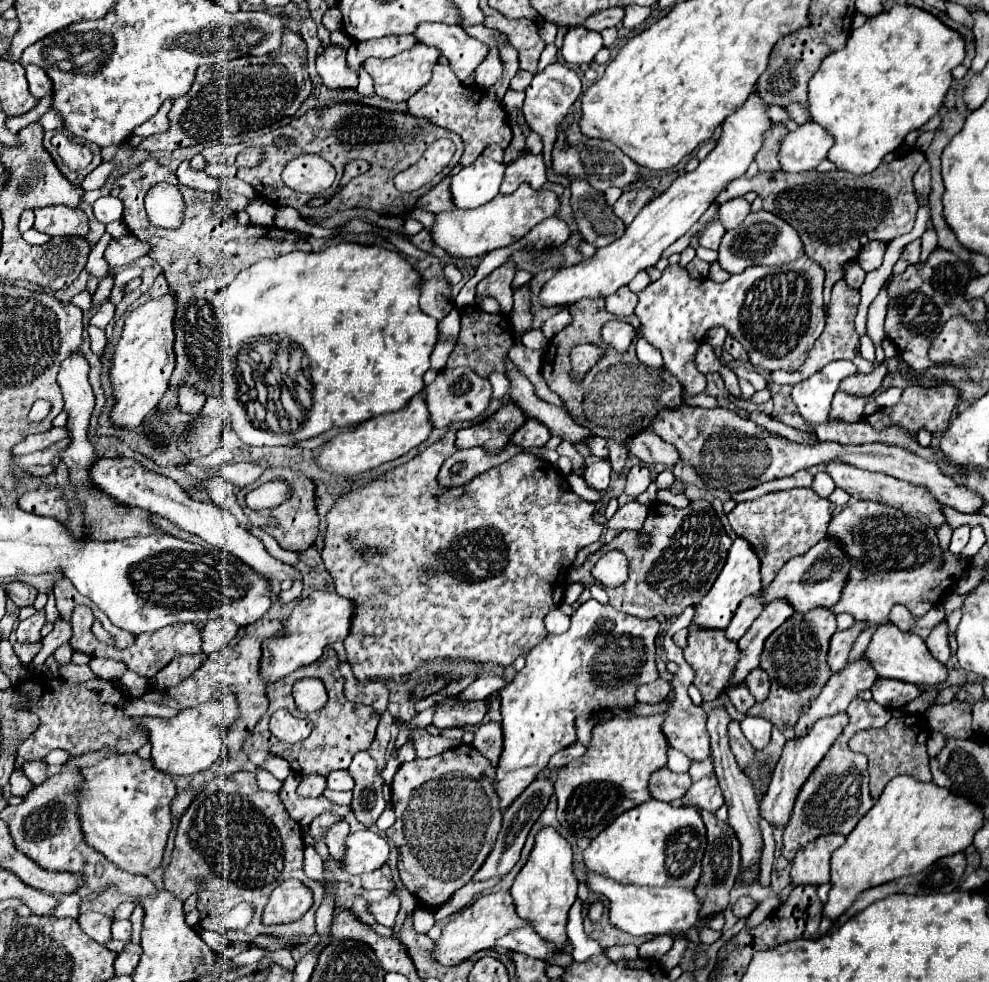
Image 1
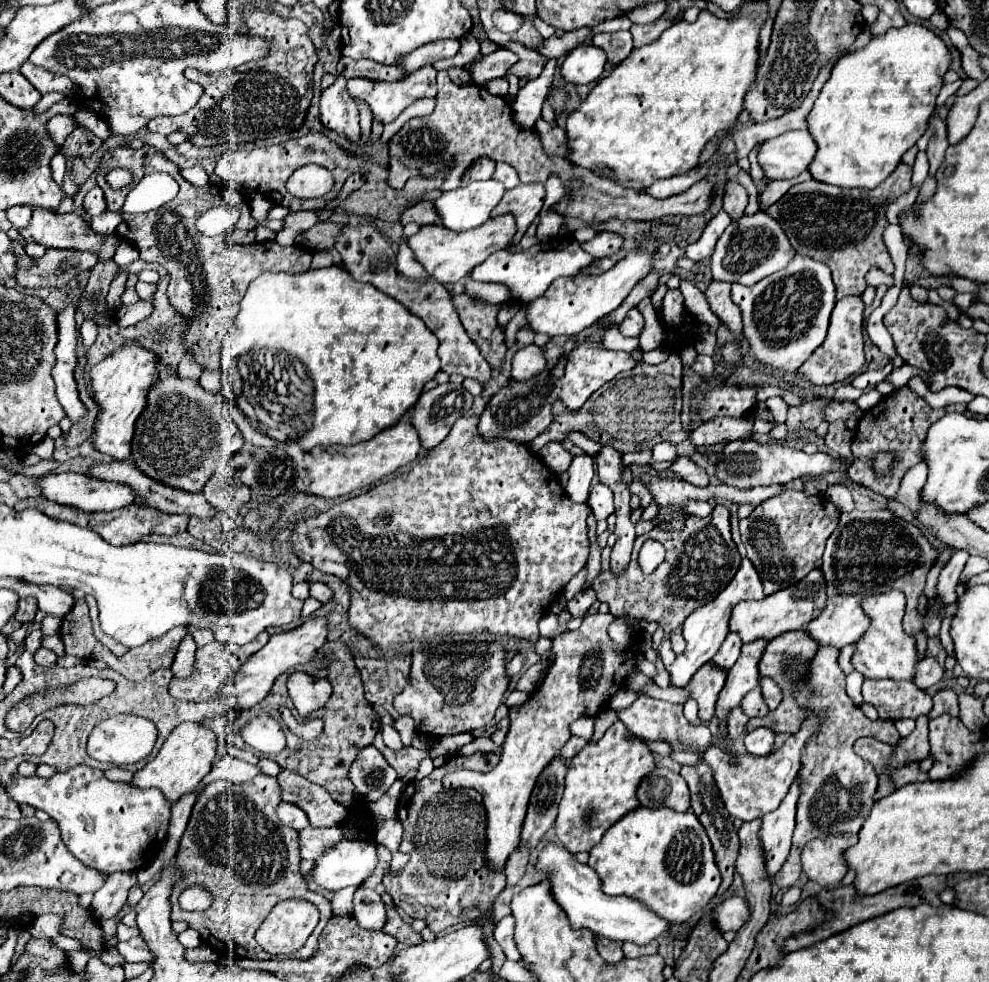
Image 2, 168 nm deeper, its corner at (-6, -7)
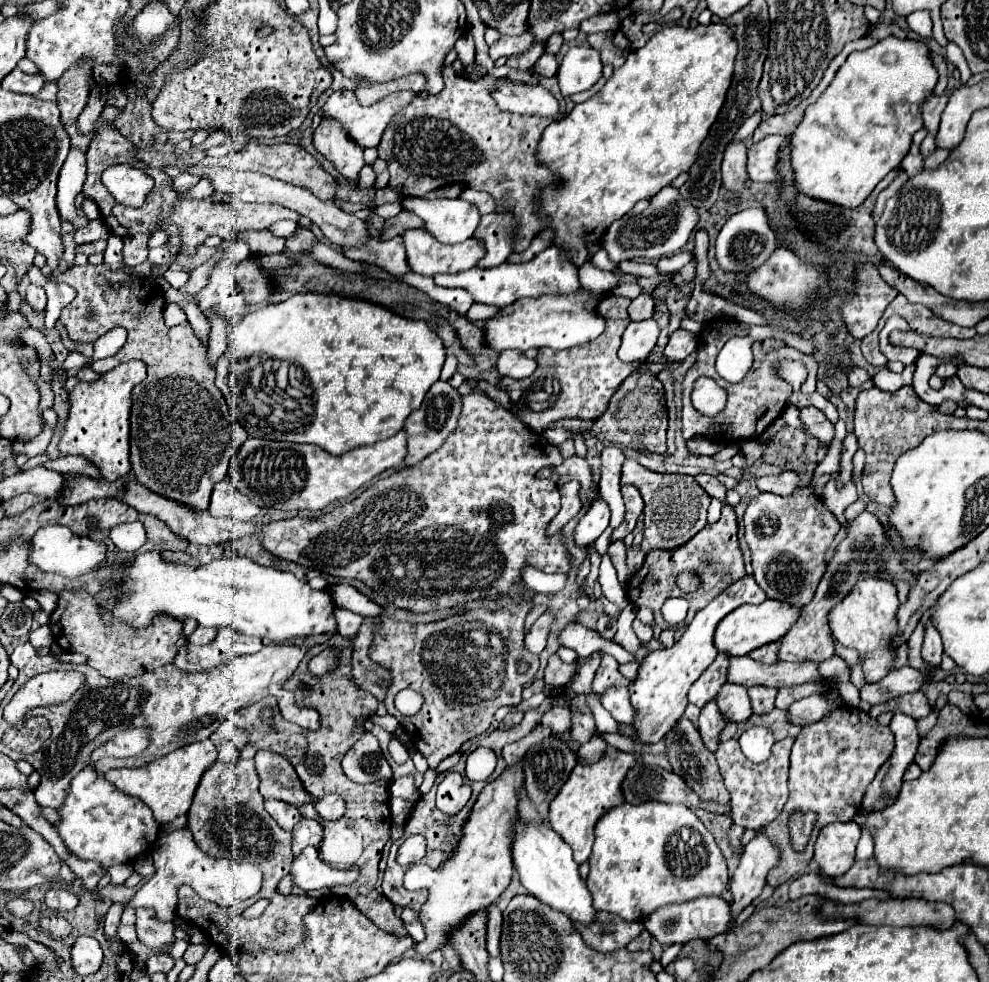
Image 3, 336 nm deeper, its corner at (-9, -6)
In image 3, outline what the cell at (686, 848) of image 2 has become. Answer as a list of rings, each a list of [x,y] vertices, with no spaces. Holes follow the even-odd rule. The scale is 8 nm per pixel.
[[[647,802],[639,806],[615,806],[595,826],[595,844],[589,856],[589,866],[591,870],[587,876],[587,886],[591,890],[595,908],[619,914],[625,920],[639,920],[663,906],[683,904],[699,896],[719,896],[729,882],[727,864],[713,840],[713,834],[691,808],[681,804]]]

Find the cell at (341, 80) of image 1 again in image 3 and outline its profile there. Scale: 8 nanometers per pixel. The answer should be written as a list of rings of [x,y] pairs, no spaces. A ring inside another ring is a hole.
[[[323,118],[313,134],[315,148],[323,156],[327,156],[339,174],[347,180],[357,182],[359,170],[363,168],[363,146],[359,146],[345,130],[343,124],[335,118]]]

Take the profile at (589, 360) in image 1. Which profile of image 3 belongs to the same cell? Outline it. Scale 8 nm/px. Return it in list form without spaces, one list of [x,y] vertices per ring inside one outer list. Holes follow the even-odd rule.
[[[623,296],[601,298],[599,314],[605,316],[607,326],[599,338],[581,346],[573,346],[569,350],[539,348],[537,352],[539,366],[535,374],[523,380],[513,380],[507,376],[501,378],[497,388],[501,390],[505,388],[505,392],[509,394],[511,398],[509,412],[537,434],[545,432],[551,424],[563,418],[579,418],[579,420],[599,418],[599,414],[603,414],[603,410],[607,408],[607,402],[611,394],[617,390],[619,382],[643,364],[643,362],[623,362],[617,356],[621,334],[631,322],[627,308],[629,308],[629,298]]]

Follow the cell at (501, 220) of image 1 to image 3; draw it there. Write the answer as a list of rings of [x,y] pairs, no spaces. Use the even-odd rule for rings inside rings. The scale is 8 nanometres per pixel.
[[[425,228],[403,232],[407,260],[417,274],[457,274],[477,266],[485,256],[485,244],[479,238],[469,238],[461,244],[441,244]]]

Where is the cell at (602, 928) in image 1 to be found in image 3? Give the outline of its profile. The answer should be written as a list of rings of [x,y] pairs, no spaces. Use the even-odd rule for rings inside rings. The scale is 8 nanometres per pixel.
[[[643,930],[643,934],[639,934],[639,938],[635,938],[635,940],[627,946],[627,950],[629,950],[629,952],[635,952],[635,950],[649,950],[651,938],[653,938],[653,936],[651,936],[647,930]]]

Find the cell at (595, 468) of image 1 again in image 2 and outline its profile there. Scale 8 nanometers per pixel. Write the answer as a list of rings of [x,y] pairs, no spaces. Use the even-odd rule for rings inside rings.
[[[596,483],[590,491],[588,505],[590,505],[592,515],[596,517],[596,521],[608,519],[608,515],[614,513],[614,495],[612,495],[610,487],[606,487],[602,483]]]

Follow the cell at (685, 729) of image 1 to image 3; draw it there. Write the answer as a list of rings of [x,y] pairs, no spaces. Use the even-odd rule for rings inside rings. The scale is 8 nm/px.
[[[609,688],[603,692],[603,708],[611,712],[611,716],[621,724],[633,724],[639,716],[637,710],[629,702],[629,690],[627,688]]]

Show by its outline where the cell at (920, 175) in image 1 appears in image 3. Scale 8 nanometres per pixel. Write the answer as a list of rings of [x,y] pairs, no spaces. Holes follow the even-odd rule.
[[[931,96],[925,106],[923,106],[923,120],[925,120],[925,128],[929,134],[937,134],[939,130],[939,122],[941,122],[941,112],[947,104],[947,96]]]

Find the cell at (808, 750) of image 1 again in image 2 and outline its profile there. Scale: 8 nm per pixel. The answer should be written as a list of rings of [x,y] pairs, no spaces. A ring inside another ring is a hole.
[[[794,781],[788,795],[782,799],[780,807],[762,817],[758,839],[764,851],[764,865],[768,877],[774,877],[788,859],[794,823],[796,823],[794,815],[796,815],[798,797],[800,797],[800,781]]]

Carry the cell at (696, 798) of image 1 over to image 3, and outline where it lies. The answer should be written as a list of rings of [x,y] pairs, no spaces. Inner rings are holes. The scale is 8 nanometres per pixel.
[[[735,738],[719,744],[719,748],[715,750],[715,758],[719,764],[721,776],[725,780],[725,788],[731,794],[731,816],[733,816],[735,824],[739,824],[743,828],[759,830],[765,824],[773,822],[783,812],[783,806],[789,796],[787,778],[789,778],[791,746],[793,746],[793,738],[775,742],[771,756],[761,764],[753,764],[745,758],[745,754],[741,752],[739,742]]]

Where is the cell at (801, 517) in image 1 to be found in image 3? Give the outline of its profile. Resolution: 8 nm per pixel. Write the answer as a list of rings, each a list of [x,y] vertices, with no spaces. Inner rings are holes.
[[[797,488],[789,496],[761,492],[745,510],[745,538],[751,548],[753,576],[767,598],[805,606],[825,572],[825,554],[841,530],[839,520],[809,488]]]

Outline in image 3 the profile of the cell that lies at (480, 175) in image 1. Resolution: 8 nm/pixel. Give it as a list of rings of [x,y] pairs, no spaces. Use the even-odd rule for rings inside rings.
[[[403,198],[403,208],[425,220],[425,228],[443,244],[457,244],[473,236],[481,214],[461,198]]]

